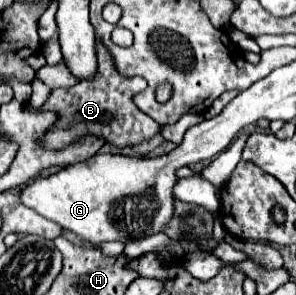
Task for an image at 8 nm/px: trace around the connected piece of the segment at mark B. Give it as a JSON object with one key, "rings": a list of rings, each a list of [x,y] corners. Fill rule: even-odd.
{"rings":[[[101,43],[97,45],[97,57],[99,73],[93,81],[81,81],[69,89],[53,89],[43,107],[39,107],[55,109],[55,113],[59,113],[59,121],[55,121],[55,125],[51,125],[51,133],[47,133],[47,149],[63,149],[63,145],[71,145],[71,141],[79,141],[79,137],[87,137],[87,133],[103,137],[105,143],[123,149],[151,139],[161,131],[161,125],[155,123],[149,115],[141,113],[131,99],[137,91],[147,87],[147,81],[141,77],[119,77],[119,73],[113,69],[111,55]]]}

